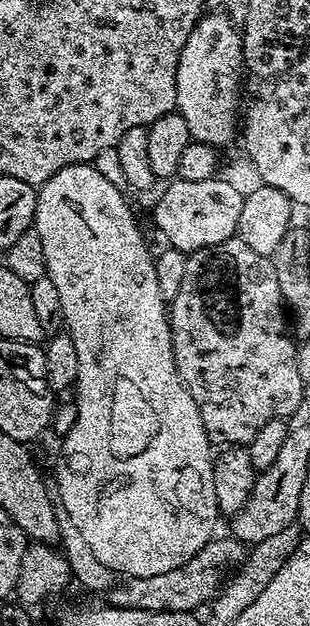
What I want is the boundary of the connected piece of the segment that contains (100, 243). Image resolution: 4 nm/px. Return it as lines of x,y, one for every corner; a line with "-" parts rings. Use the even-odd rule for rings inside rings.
80,162
74,166
63,168
59,172
55,172
55,176
51,176
51,180
47,180
37,191
37,207
35,208
35,216
33,217
33,225
39,232
39,236
43,240
43,257
47,260
46,275
51,280
51,284
55,284
55,288
59,291
59,304
63,304
63,323
64,329
68,331
71,340
74,341
76,355
79,358
79,370
75,383
75,401
77,403
77,415
75,416
75,424
71,424
71,428
60,439
61,442
61,459
57,462
57,490
55,486
55,494
59,499
60,509
63,511
64,517
69,518
75,527
79,528
80,535
84,537
86,543
91,544
91,549
95,552
96,559
99,560
107,569
113,570
117,576
128,576
138,578
139,576
160,576
163,572
171,572
171,568
179,568
179,564
187,564
187,560
191,560
191,556
195,556
195,552
202,550
207,543
215,536
213,530
217,526
217,518
219,519
219,511
217,509
217,501
215,500
215,484
213,483
213,459
214,455
209,454
209,442
211,435
205,431
203,420
199,416
199,408
195,404
195,400
191,400
191,392
187,392
187,388
183,384
183,380
177,371
175,364
175,356
173,355
173,328
169,324
169,310
167,309
167,299
163,297
159,288
159,281
156,275
156,264
154,255
149,255
149,246
145,243
145,238
141,235
141,230
137,227
137,218
133,215
131,207
125,203
126,195
119,188
115,188
113,184
99,172
93,164
88,162

